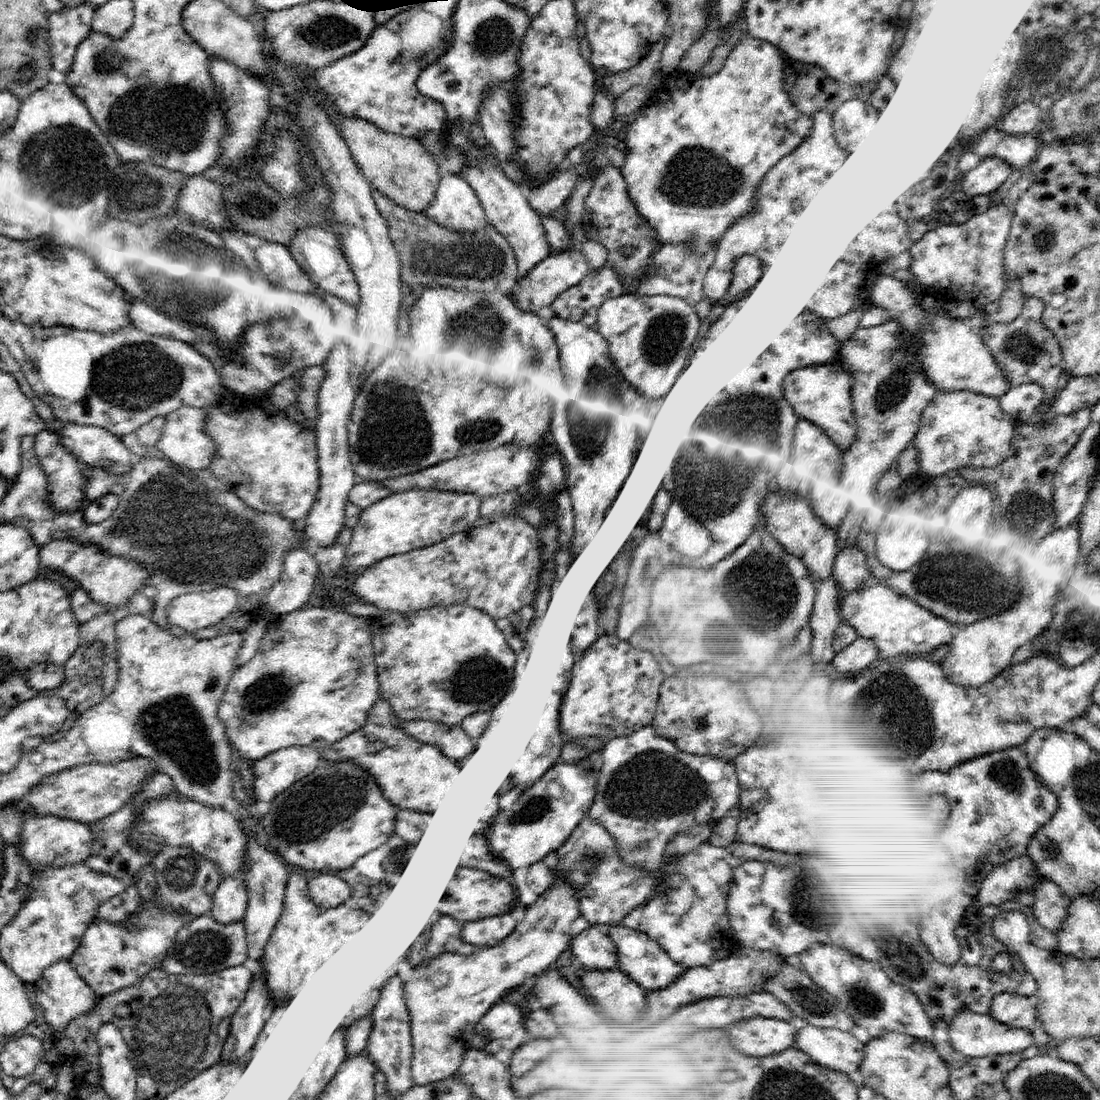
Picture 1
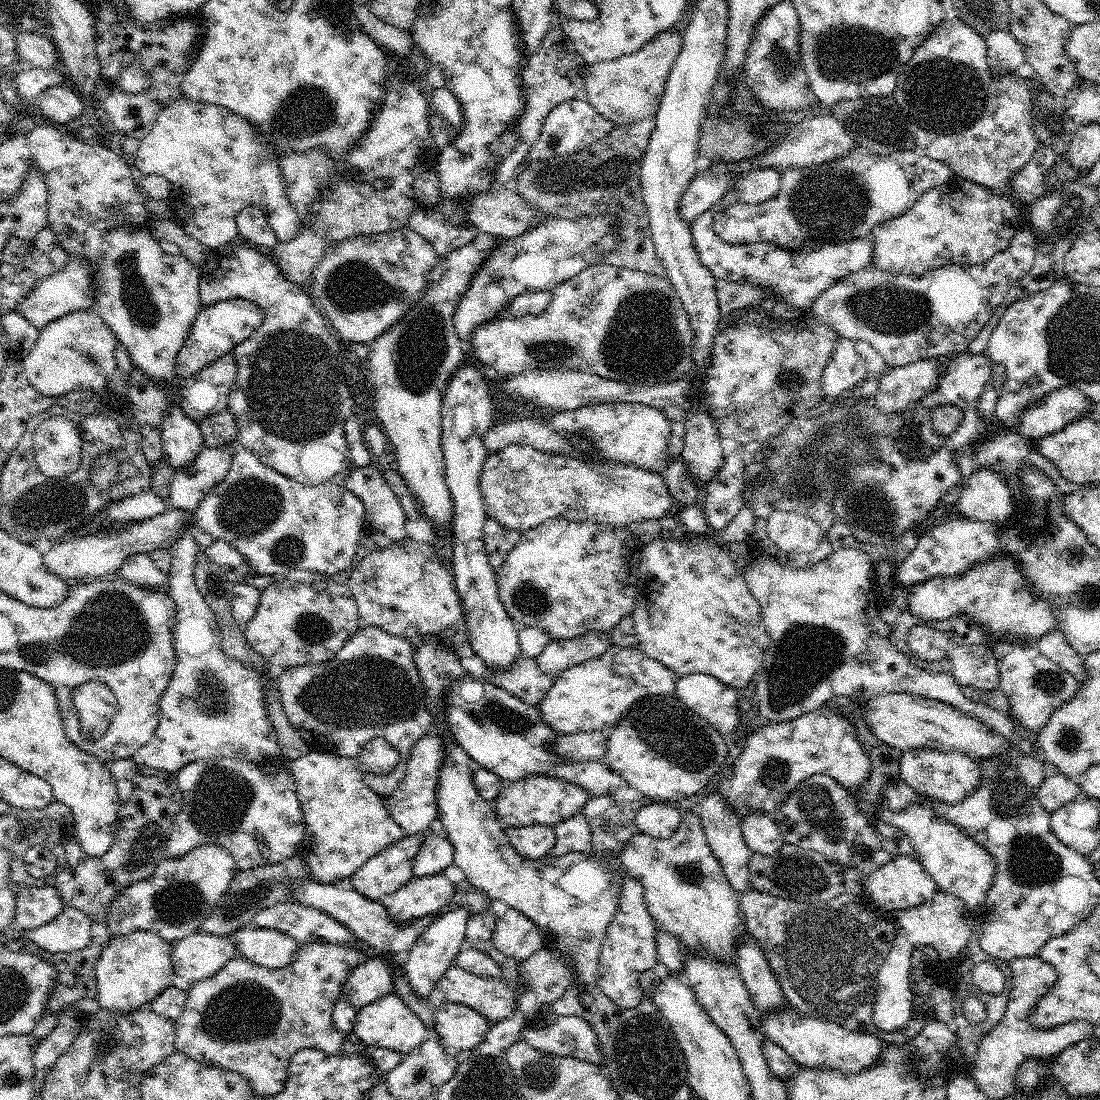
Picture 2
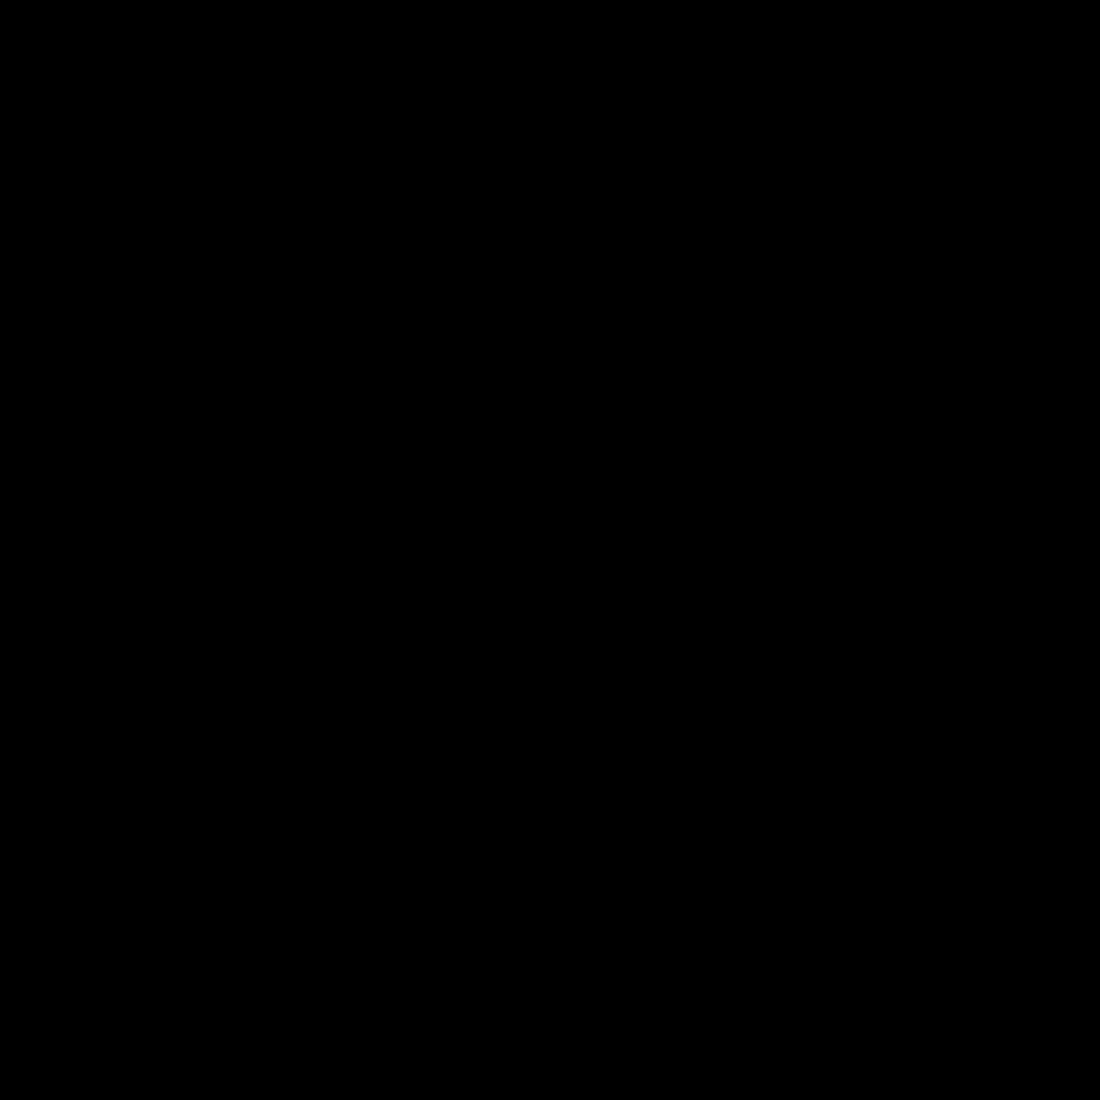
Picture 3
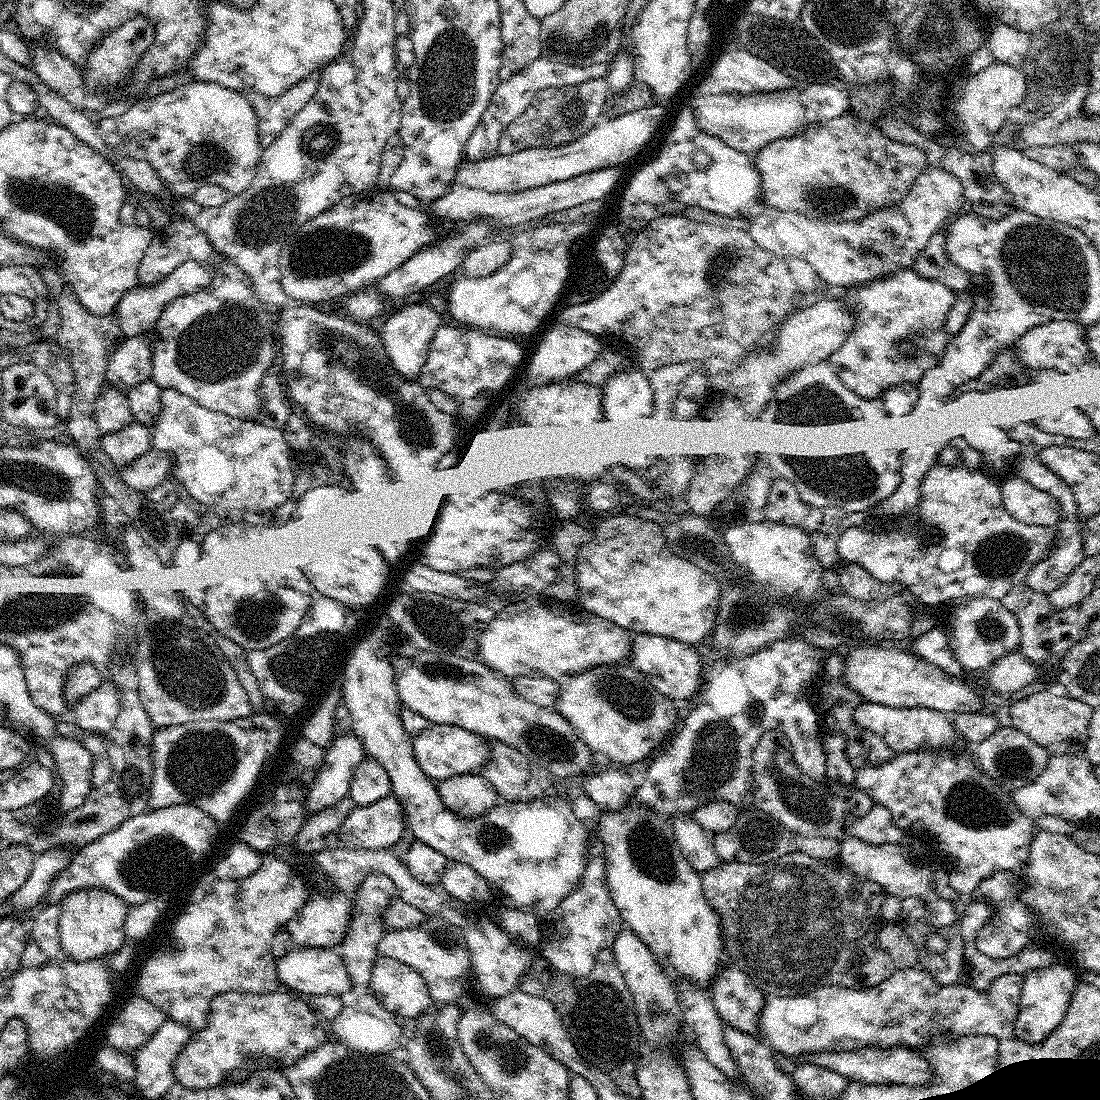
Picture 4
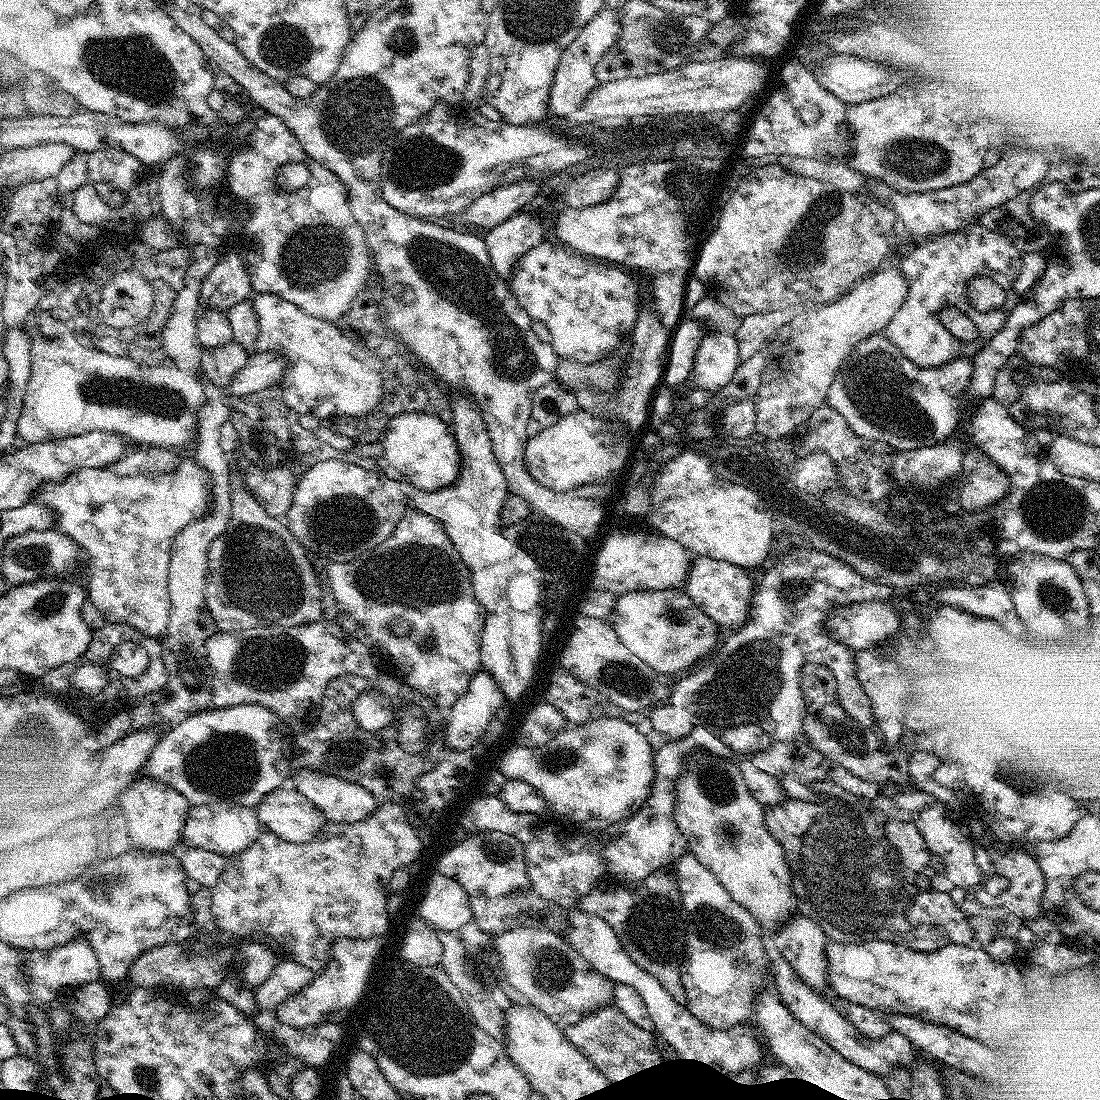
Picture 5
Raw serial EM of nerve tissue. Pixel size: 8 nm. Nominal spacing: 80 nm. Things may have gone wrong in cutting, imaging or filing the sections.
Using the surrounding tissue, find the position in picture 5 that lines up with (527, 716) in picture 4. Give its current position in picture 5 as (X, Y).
(602, 648)

